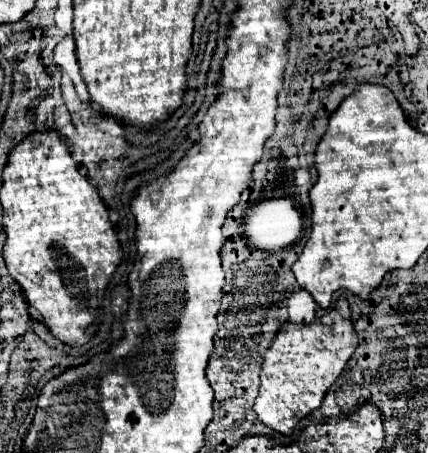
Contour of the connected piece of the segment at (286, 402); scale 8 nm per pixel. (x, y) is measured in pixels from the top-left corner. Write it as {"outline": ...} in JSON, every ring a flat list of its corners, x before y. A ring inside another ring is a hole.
{"outline":[[342,319,332,325,282,325,262,363,260,395,254,401,254,411,258,413,260,421,278,433,290,435,302,417,322,405,326,391,342,373,356,345,358,337,350,319]]}

